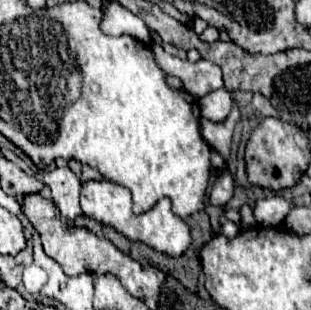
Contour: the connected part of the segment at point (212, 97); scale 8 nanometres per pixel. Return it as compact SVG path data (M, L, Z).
M218 89L218 91L212 91L212 93L204 95L200 99L200 109L202 109L202 117L212 121L212 123L226 121L226 117L232 111L230 93L226 89Z

